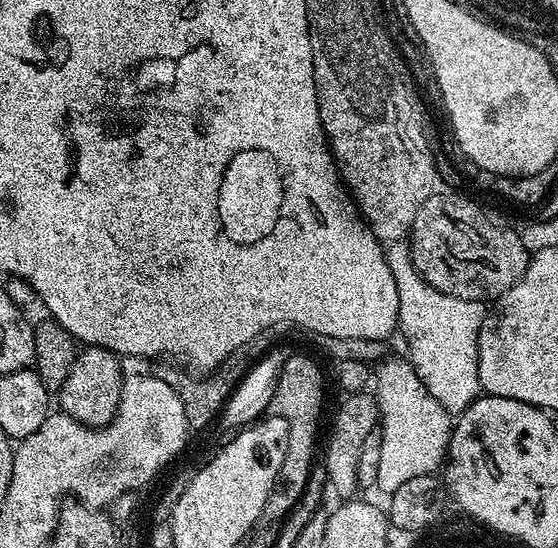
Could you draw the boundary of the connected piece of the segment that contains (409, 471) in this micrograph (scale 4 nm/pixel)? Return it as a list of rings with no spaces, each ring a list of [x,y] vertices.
[[[388,357],[384,359],[375,372],[375,397],[379,404],[381,417],[380,429],[382,432],[383,445],[381,446],[381,457],[379,463],[379,474],[376,487],[383,491],[384,495],[390,496],[397,490],[408,487],[415,479],[425,476],[437,469],[444,463],[447,447],[451,443],[451,430],[453,427],[452,415],[443,406],[420,380],[413,365],[408,359]]]

